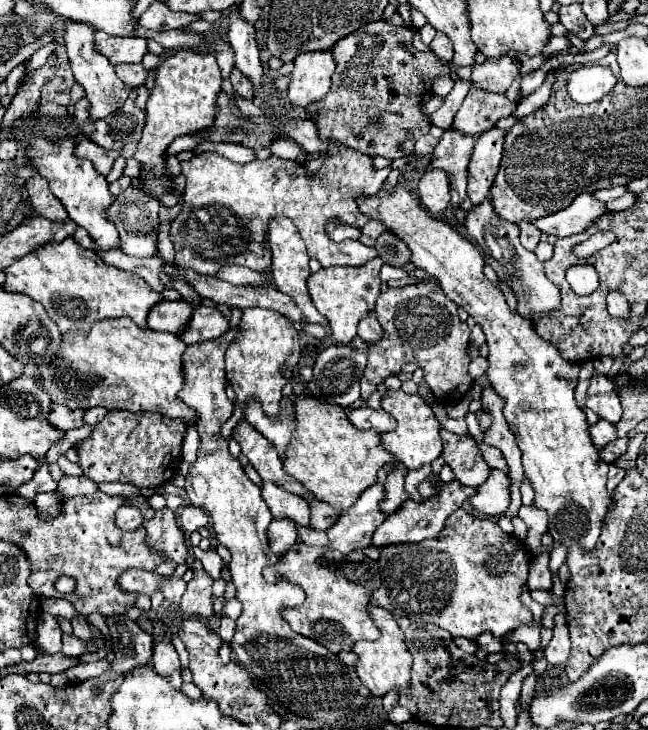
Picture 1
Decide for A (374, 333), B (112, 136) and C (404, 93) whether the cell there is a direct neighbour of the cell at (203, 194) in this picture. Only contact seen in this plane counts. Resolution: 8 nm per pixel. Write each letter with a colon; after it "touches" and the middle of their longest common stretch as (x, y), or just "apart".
A: apart
B: apart
C: touches (352, 148)

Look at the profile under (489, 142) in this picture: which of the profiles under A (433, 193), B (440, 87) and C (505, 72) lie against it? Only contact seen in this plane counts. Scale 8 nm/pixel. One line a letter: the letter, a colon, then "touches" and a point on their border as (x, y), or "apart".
A: apart
B: apart
C: apart

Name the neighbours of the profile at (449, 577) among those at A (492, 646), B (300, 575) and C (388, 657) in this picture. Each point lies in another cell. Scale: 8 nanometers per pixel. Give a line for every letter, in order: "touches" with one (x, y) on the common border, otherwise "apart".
A: touches (488, 632)
B: touches (380, 581)
C: touches (385, 609)

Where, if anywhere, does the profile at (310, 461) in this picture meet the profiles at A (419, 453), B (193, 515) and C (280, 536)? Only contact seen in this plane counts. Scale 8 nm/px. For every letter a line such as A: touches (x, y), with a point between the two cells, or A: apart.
A: touches (392, 454)
B: apart
C: apart

